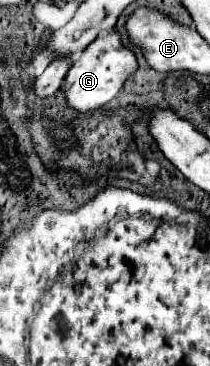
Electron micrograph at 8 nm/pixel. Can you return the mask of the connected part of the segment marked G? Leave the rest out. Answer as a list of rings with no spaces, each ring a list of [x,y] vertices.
[[[109,29],[99,35],[67,71],[65,95],[71,107],[79,113],[87,113],[109,103],[125,85],[125,81],[137,71],[137,57],[131,47],[123,47],[123,39],[117,29]]]

